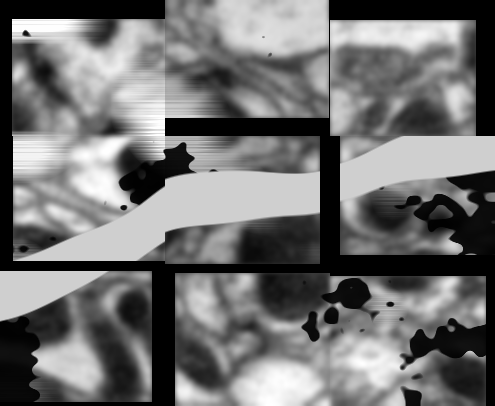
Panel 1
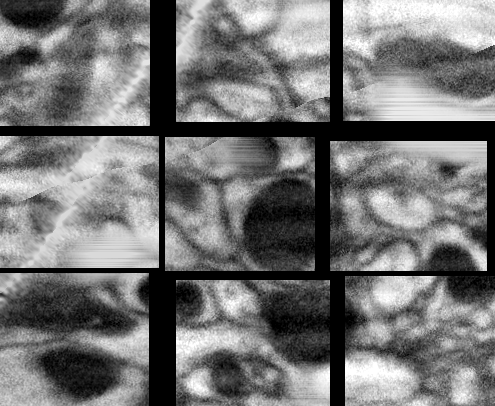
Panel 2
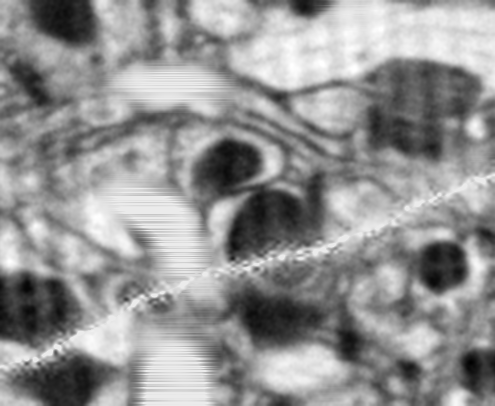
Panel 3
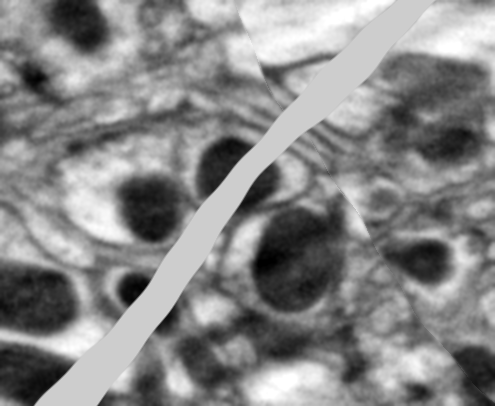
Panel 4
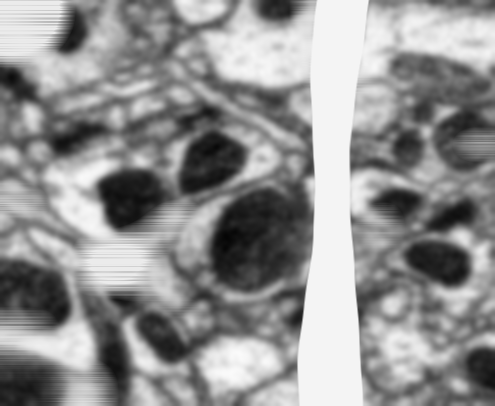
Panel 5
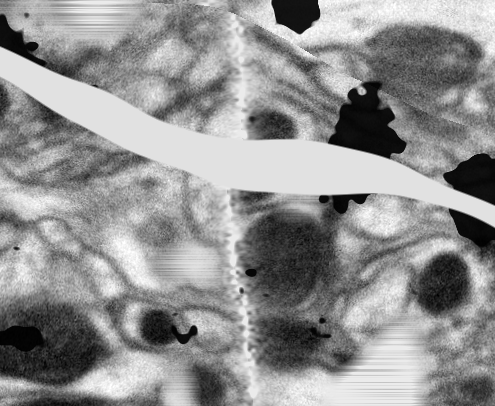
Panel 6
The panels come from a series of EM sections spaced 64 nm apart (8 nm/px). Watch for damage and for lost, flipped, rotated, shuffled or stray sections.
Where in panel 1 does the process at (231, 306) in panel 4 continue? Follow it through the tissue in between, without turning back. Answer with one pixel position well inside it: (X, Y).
(200, 291)

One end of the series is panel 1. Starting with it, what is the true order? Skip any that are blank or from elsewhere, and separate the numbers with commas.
1, 5, 4, 3, 6, 2

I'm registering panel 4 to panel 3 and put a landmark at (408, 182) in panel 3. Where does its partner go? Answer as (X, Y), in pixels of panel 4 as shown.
(425, 181)

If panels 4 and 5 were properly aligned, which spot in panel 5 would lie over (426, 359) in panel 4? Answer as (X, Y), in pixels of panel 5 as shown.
(433, 343)

